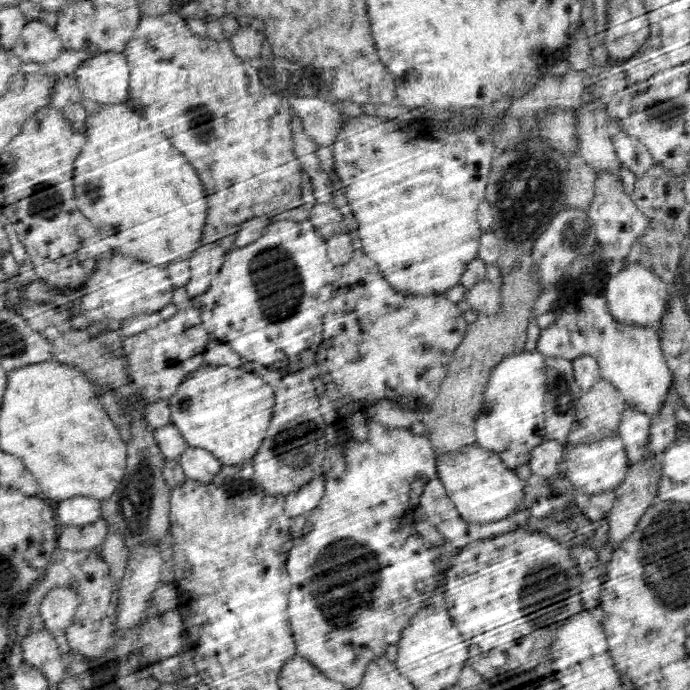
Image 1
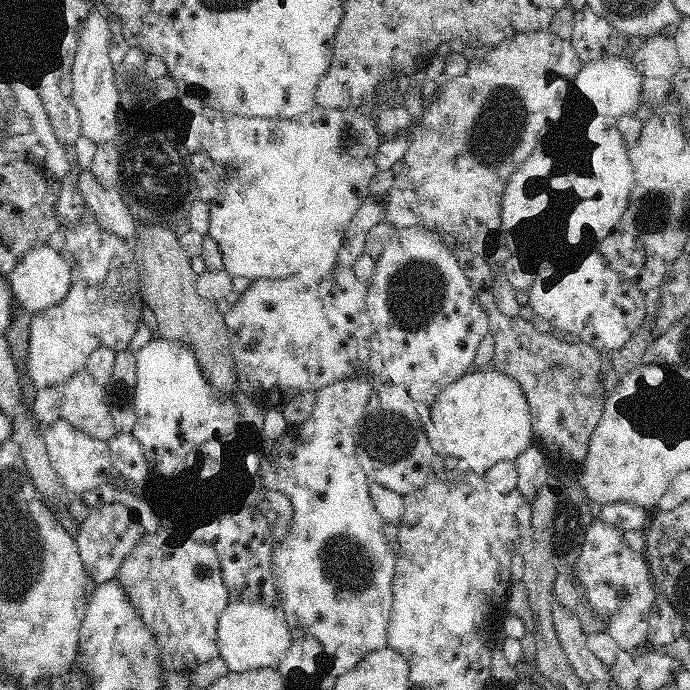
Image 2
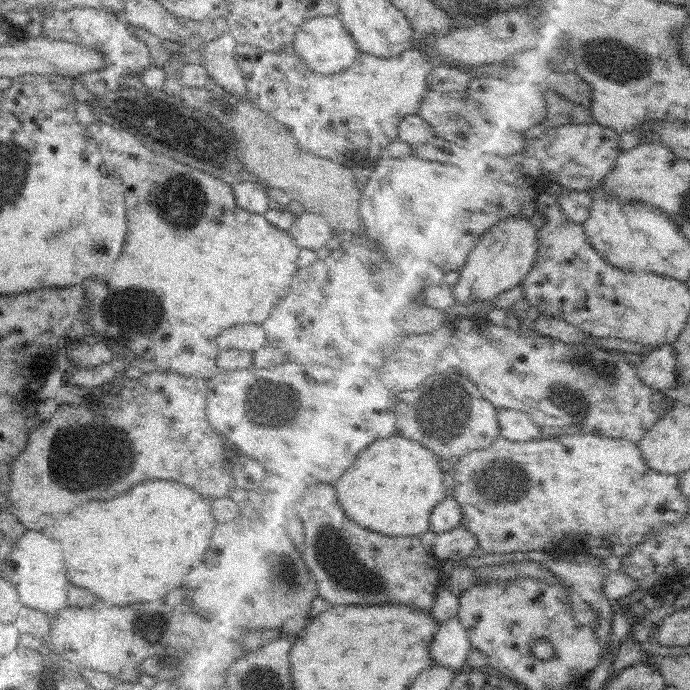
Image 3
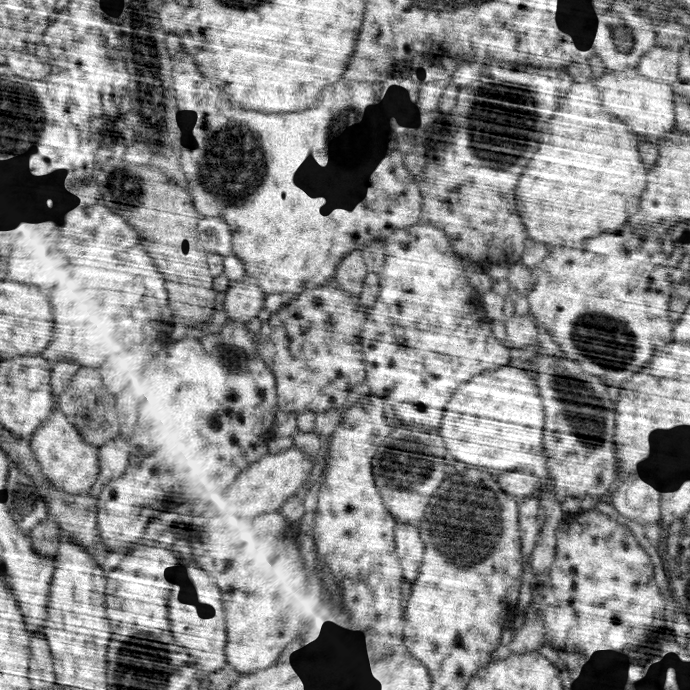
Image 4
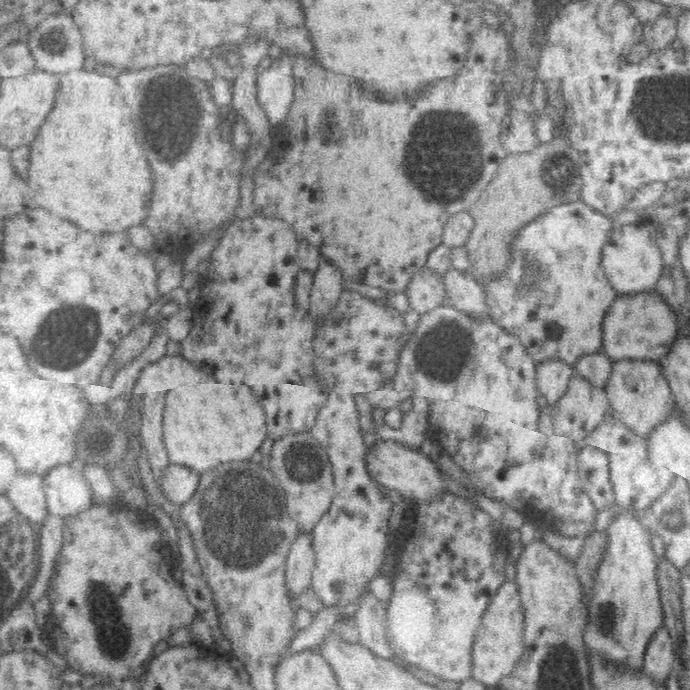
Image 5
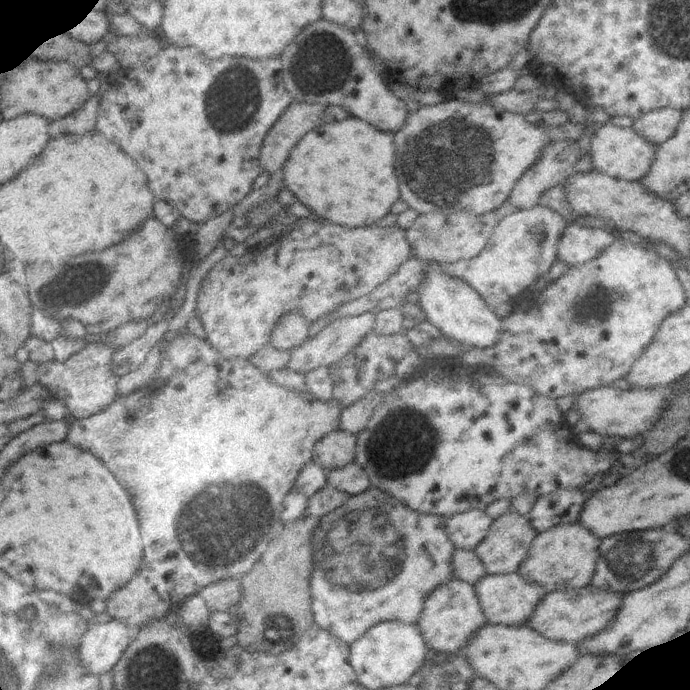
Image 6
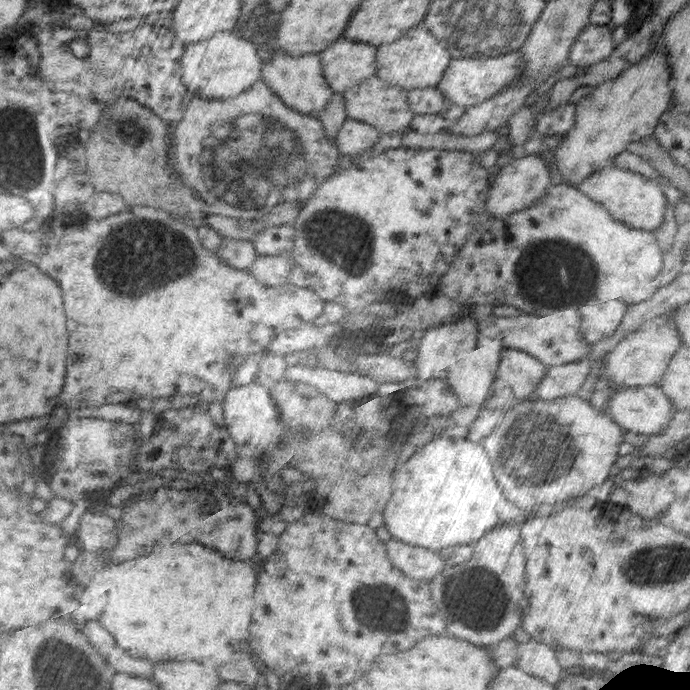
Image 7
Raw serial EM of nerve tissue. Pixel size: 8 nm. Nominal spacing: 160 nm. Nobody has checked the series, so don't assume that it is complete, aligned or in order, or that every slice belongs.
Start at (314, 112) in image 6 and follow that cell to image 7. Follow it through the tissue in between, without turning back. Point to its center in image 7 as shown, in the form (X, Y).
(417, 562)

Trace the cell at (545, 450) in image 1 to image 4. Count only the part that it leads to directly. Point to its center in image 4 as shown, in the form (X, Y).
(113, 456)

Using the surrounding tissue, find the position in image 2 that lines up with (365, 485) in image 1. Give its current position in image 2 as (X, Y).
(317, 476)

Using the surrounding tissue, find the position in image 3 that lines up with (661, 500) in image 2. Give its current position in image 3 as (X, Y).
(437, 669)

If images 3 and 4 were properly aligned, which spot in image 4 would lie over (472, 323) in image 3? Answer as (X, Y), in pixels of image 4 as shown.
(312, 470)

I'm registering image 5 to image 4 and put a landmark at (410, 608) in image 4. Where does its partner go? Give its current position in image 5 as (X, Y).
(301, 605)

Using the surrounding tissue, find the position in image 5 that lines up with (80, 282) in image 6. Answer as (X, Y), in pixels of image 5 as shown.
(162, 127)

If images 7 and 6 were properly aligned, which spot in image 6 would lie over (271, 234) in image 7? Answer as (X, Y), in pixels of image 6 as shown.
(347, 478)

